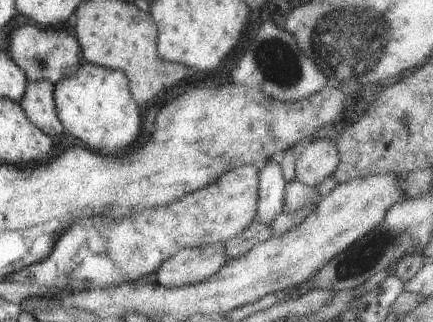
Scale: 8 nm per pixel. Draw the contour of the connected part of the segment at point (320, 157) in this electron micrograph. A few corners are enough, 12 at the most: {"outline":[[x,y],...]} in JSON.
{"outline":[[313,137],[296,162],[296,179],[316,187],[338,167],[332,137]]}

